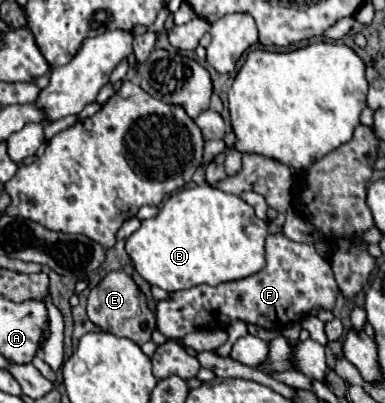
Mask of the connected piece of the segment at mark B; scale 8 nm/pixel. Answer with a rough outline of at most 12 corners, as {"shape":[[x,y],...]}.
{"shape":[[202,184],[126,240],[178,292],[260,272],[268,224]]}

